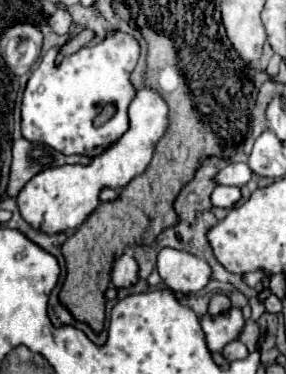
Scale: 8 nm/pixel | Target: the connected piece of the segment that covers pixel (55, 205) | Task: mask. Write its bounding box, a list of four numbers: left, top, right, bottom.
[18,85,168,235]

